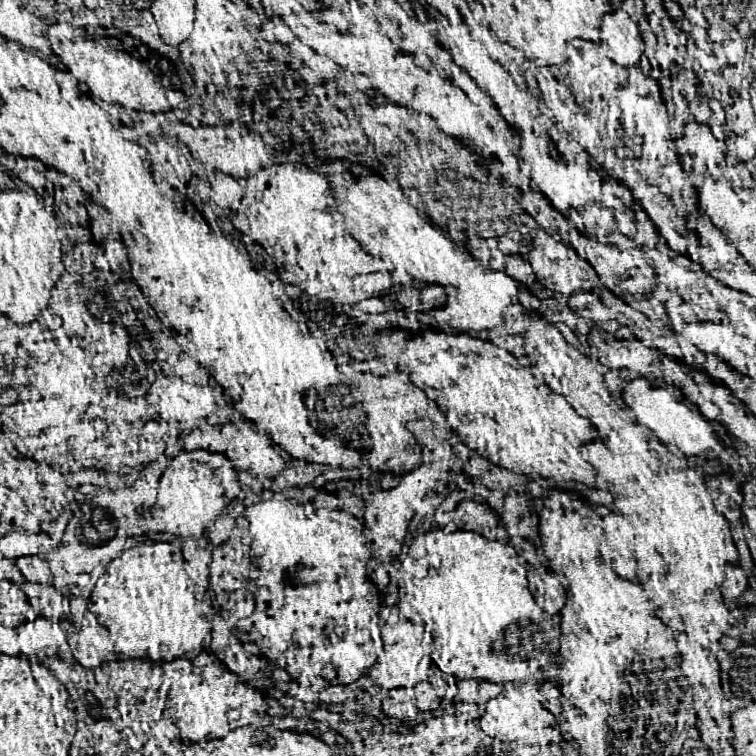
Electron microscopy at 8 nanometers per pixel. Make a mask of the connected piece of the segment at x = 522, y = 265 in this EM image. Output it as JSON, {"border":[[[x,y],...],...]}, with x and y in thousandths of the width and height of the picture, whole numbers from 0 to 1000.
{"border":[[[676,340],[673,343],[673,353],[668,358],[679,372],[689,374],[689,377],[700,377],[705,372],[705,356],[697,345],[687,343],[687,340]]]}

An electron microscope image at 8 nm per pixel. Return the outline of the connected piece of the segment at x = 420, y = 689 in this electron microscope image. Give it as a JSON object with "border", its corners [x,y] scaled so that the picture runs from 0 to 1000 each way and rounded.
{"border":[[[557,901],[546,909],[546,917],[549,917],[549,927],[552,927],[552,935],[554,940],[578,940],[581,935],[581,922],[575,919],[573,909],[565,903],[565,901]]]}

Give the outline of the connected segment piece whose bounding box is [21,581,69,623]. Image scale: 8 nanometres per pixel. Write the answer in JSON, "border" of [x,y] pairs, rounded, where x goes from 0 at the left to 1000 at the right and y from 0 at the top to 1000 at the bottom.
{"border":[[[33,769],[28,774],[28,782],[36,787],[49,813],[67,819],[67,824],[75,824],[78,819],[83,819],[91,811],[89,792],[78,782],[73,782],[73,776],[67,774],[52,774],[52,771]]]}

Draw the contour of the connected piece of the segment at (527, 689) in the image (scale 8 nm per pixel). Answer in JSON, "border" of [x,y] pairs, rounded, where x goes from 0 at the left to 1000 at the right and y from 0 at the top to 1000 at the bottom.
{"border":[[[702,903],[679,906],[668,911],[660,922],[649,925],[642,933],[642,943],[636,948],[636,967],[647,978],[660,978],[663,983],[684,983],[684,985],[702,985],[710,978],[710,970],[726,962],[729,946],[713,933],[710,911]]]}

